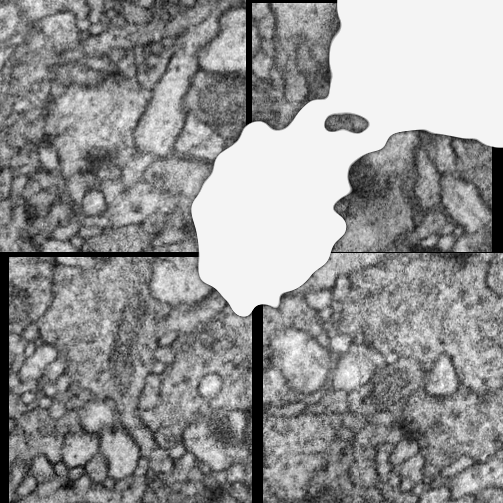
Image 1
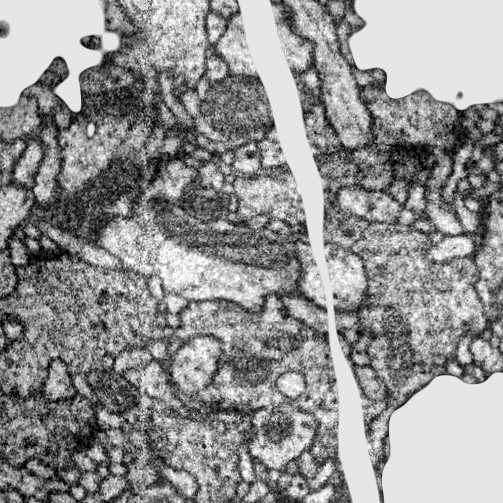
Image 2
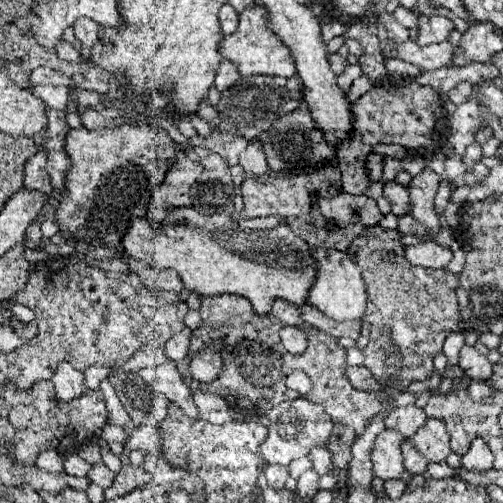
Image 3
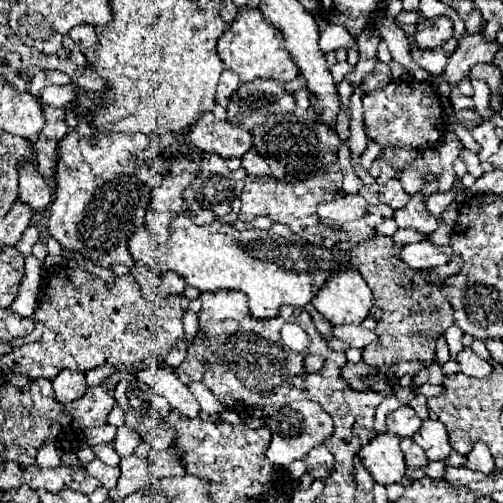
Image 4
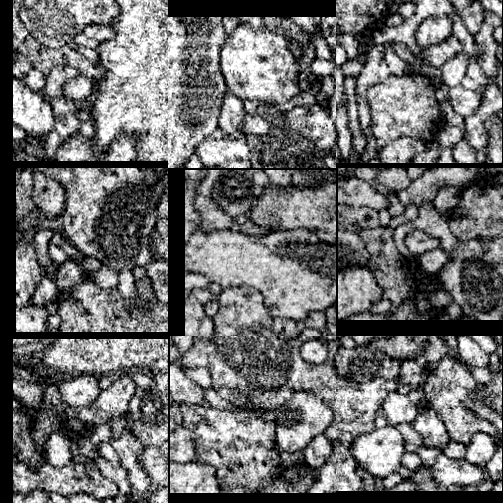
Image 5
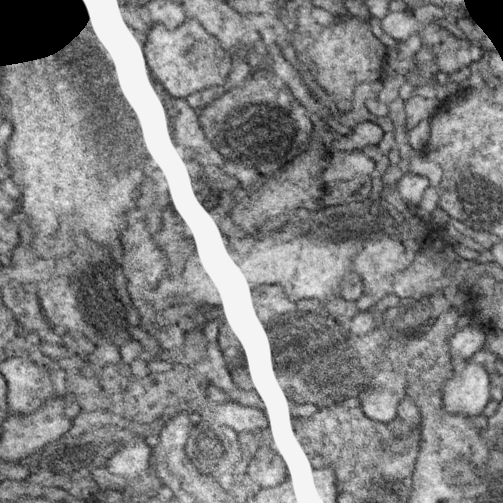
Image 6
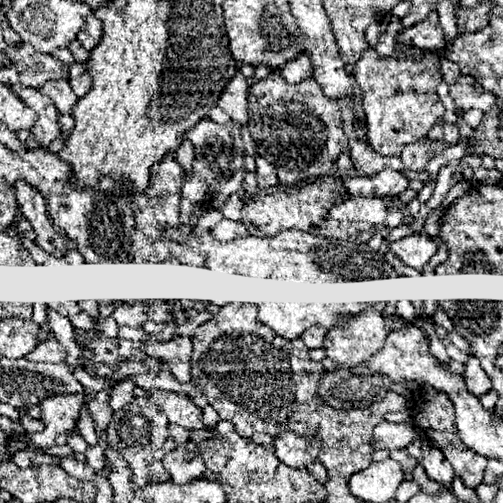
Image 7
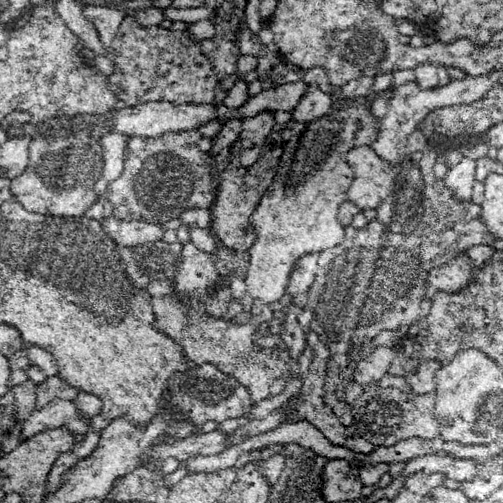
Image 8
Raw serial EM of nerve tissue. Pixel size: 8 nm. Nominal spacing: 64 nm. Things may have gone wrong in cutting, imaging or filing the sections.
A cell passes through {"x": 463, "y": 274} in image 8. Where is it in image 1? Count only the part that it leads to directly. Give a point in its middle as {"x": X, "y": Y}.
{"x": 205, "y": 442}

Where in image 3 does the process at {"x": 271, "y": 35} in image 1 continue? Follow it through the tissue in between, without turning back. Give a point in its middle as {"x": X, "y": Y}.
{"x": 229, "y": 18}

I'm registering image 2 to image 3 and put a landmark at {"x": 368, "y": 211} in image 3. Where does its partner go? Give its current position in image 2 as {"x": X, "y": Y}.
{"x": 382, "y": 207}

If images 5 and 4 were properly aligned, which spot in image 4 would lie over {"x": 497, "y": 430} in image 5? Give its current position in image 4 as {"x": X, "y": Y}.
{"x": 498, "y": 442}

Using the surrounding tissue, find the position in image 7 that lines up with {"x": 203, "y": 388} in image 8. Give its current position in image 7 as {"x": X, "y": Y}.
{"x": 108, "y": 231}

